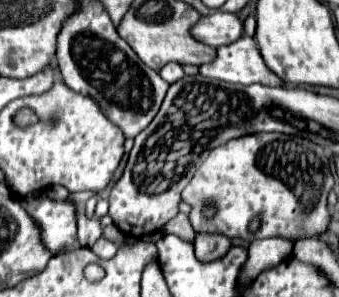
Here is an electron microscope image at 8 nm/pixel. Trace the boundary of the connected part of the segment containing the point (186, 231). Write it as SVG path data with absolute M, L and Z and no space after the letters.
M177 214L171 222L167 222L163 226L163 232L165 234L177 234L177 236L183 236L185 240L193 242L193 228L191 228L191 222L185 214Z

